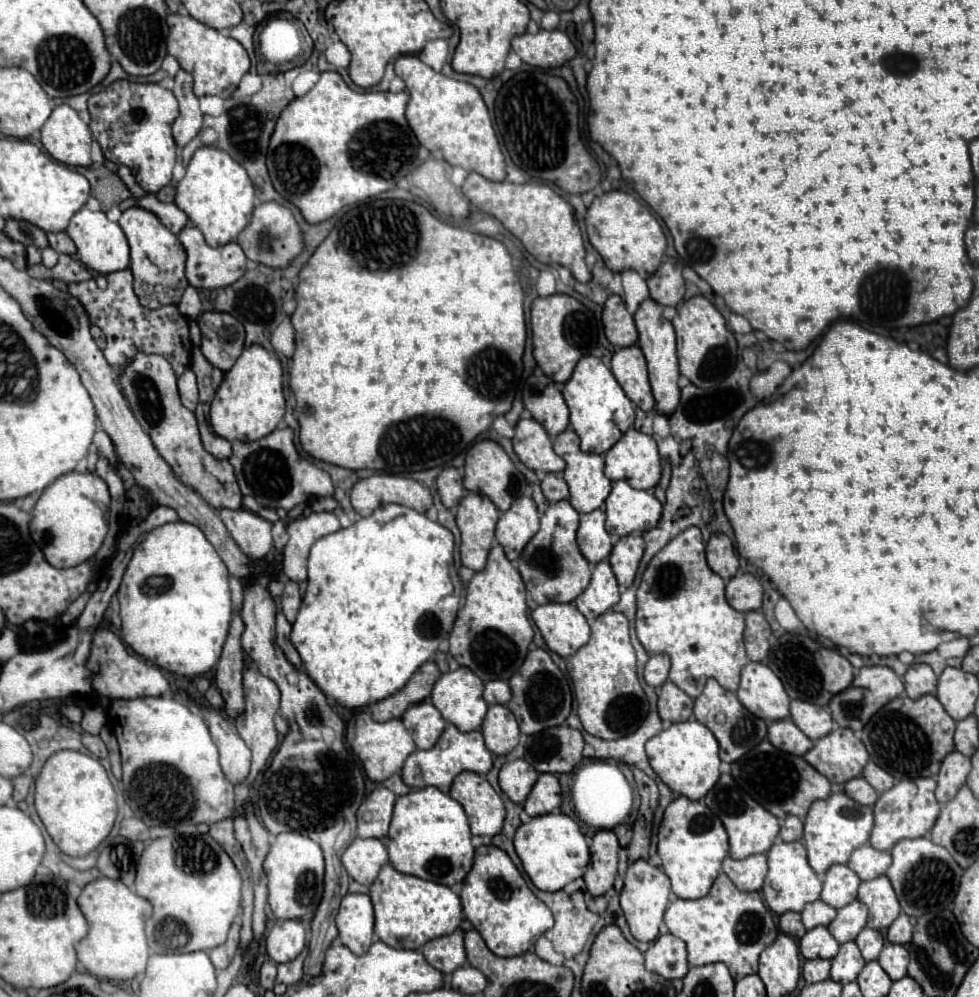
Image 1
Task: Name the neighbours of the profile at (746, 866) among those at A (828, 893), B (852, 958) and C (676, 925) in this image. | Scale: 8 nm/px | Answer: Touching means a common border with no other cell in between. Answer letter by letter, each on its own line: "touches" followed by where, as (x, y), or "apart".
A: apart
B: apart
C: touches (736, 886)

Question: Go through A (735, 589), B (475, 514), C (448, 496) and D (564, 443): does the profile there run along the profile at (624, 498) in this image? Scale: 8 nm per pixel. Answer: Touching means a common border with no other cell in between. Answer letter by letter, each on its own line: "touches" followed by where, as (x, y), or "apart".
A: apart
B: apart
C: apart
D: touches (608, 494)

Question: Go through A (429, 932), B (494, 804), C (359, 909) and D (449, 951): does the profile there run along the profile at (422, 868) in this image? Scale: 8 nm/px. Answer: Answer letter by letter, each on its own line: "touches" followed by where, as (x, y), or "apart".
A: touches (419, 876)
B: touches (463, 810)
C: apart
D: apart

